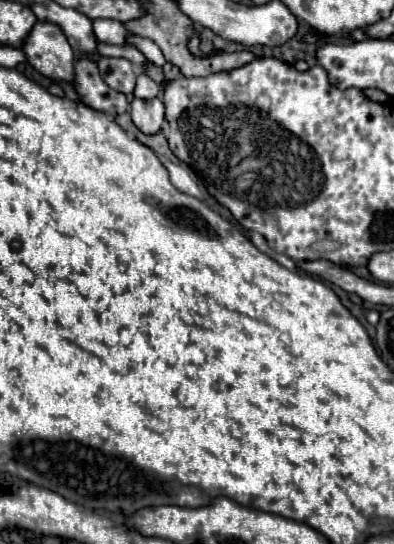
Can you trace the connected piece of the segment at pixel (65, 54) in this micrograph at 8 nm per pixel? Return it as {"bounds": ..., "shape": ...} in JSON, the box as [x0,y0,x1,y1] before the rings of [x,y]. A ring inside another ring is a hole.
{"bounds":[24,21,74,83],"shape":[[[38,21],[24,43],[24,53],[38,73],[54,81],[74,83],[74,51],[64,39],[60,27]]]}

